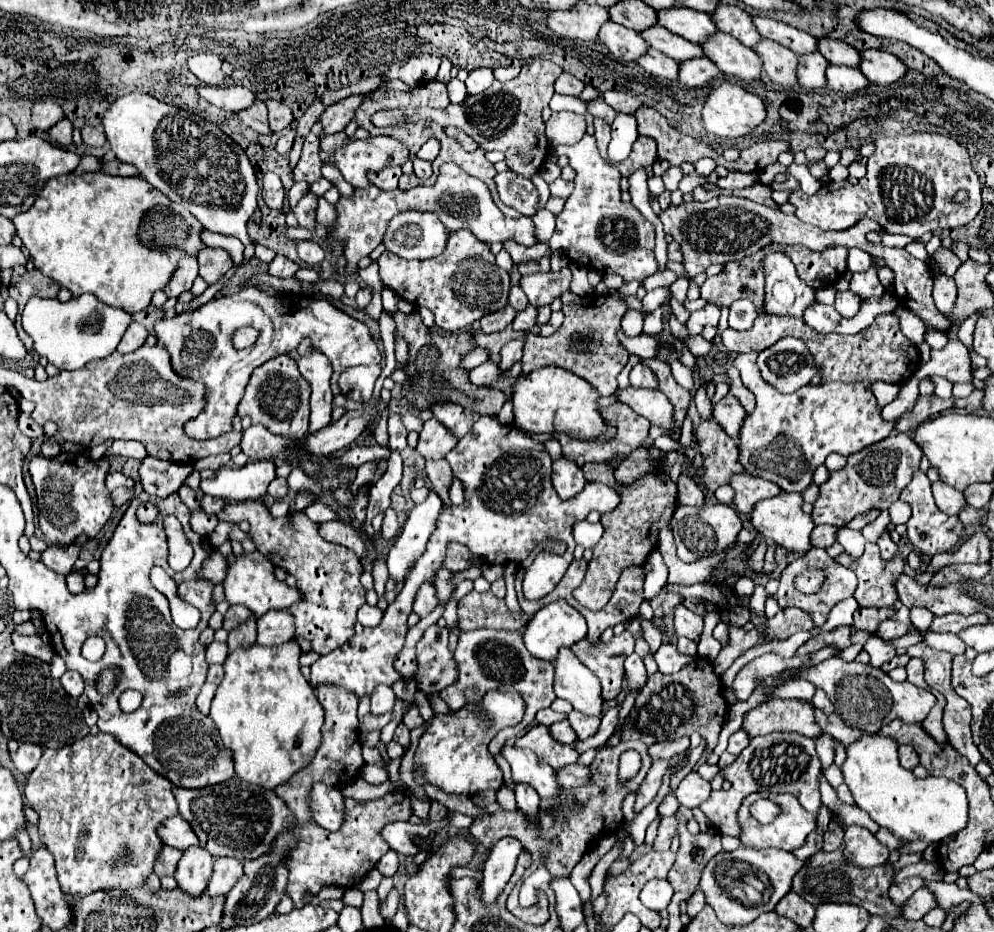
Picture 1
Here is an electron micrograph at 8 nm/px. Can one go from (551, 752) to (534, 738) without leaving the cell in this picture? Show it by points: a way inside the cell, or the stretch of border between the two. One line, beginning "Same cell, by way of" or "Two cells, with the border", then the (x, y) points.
Same cell, by way of (542, 744)

